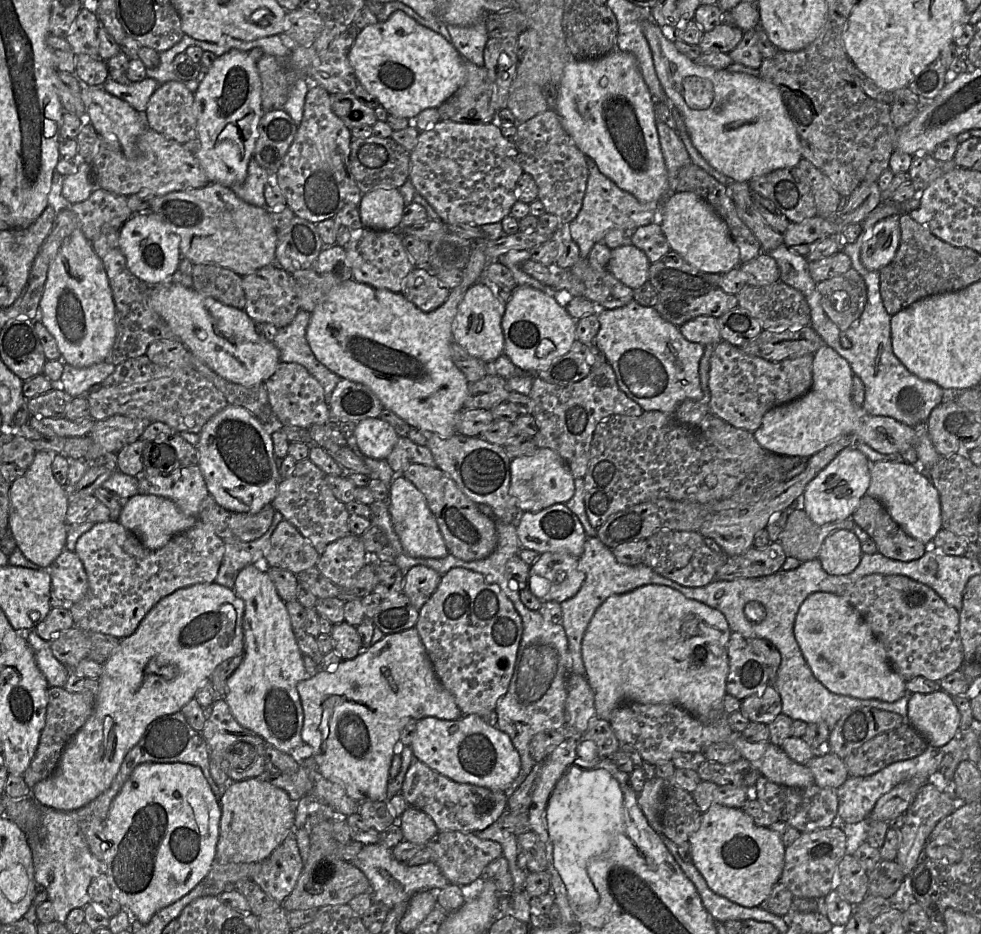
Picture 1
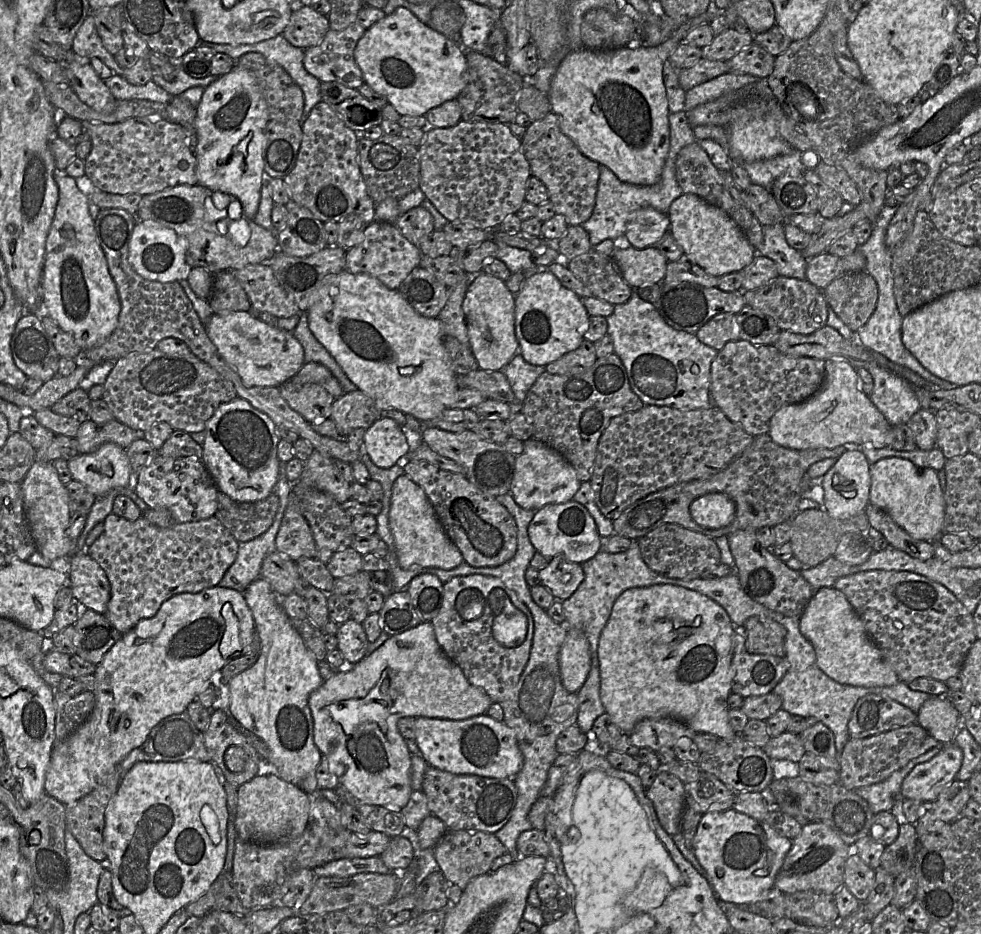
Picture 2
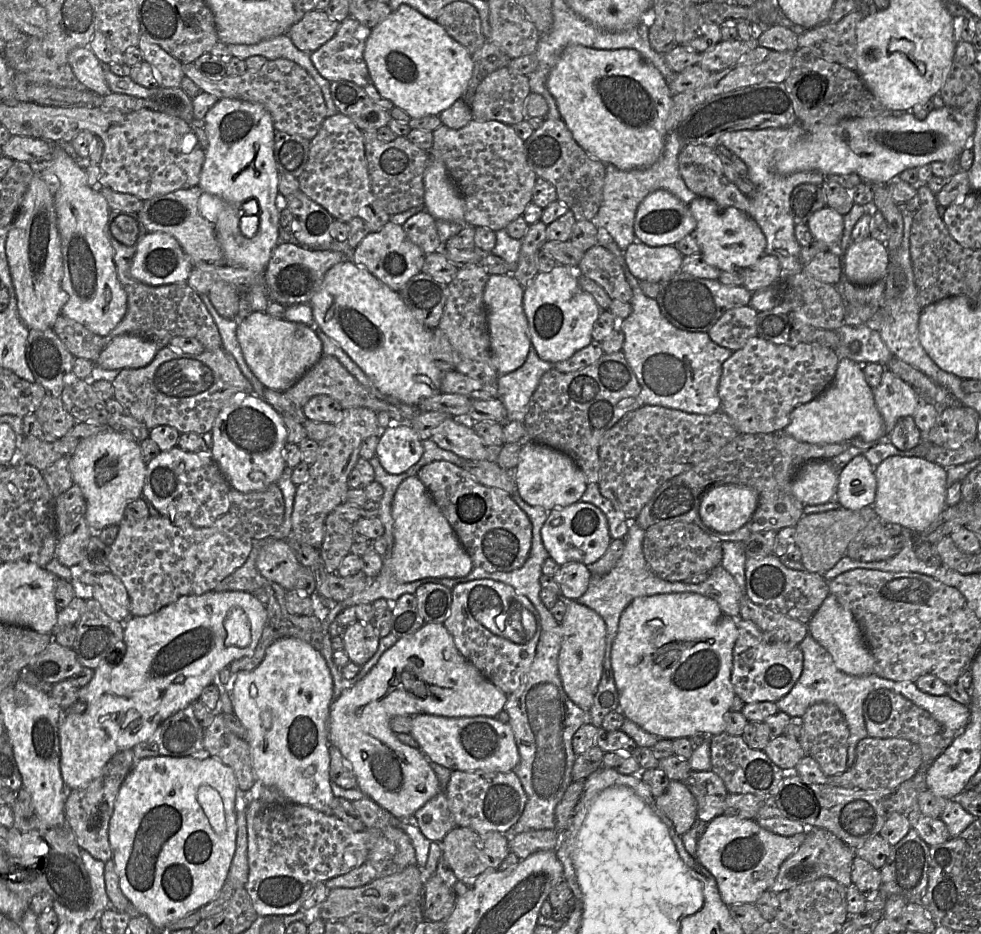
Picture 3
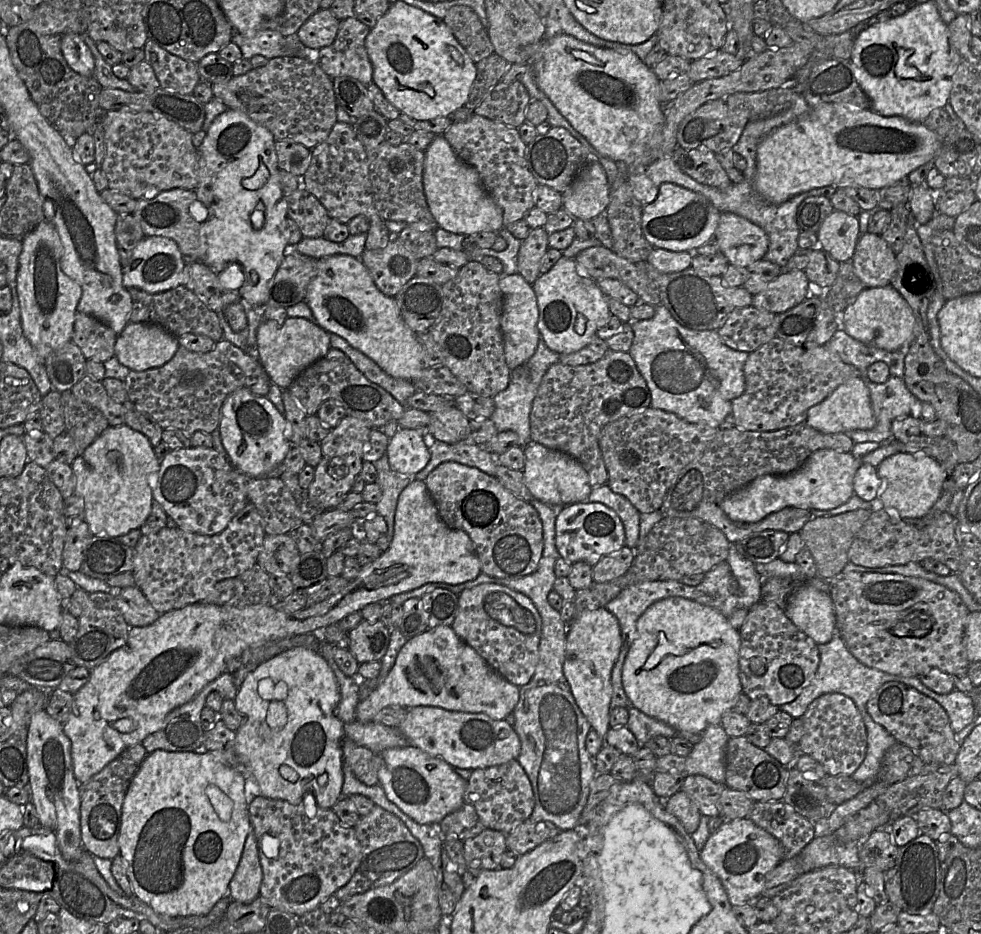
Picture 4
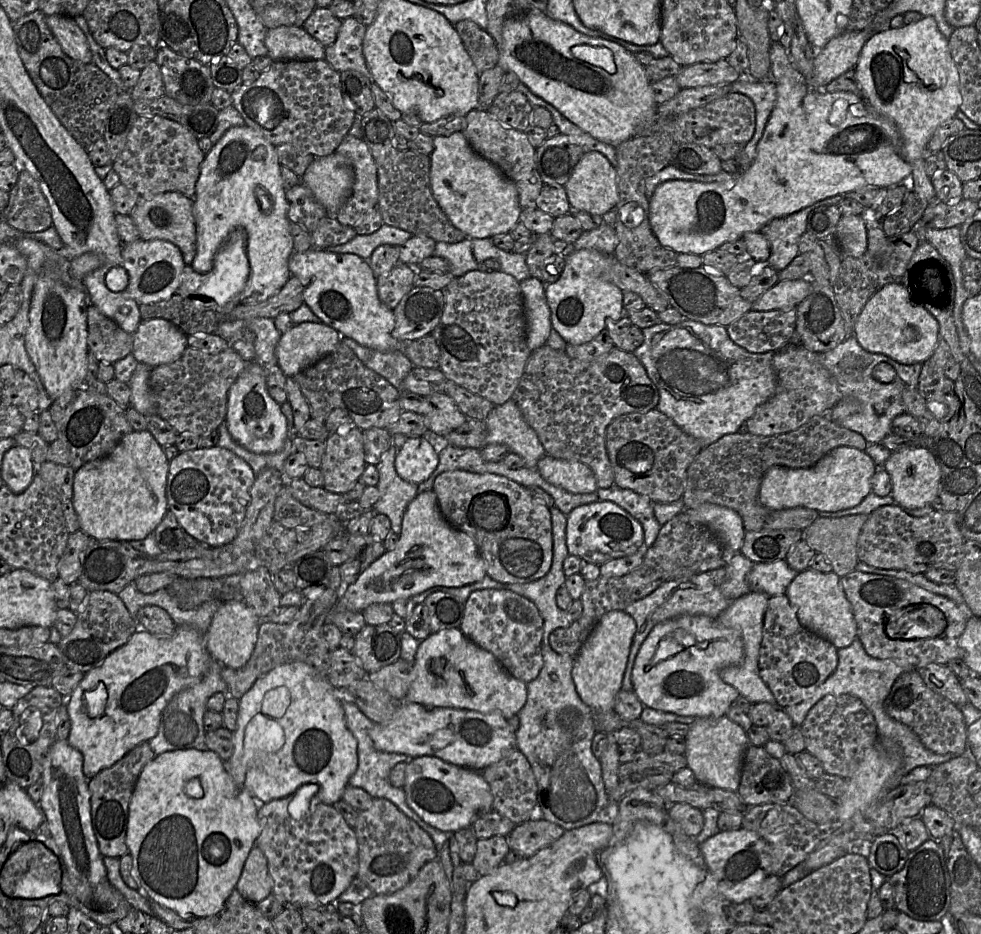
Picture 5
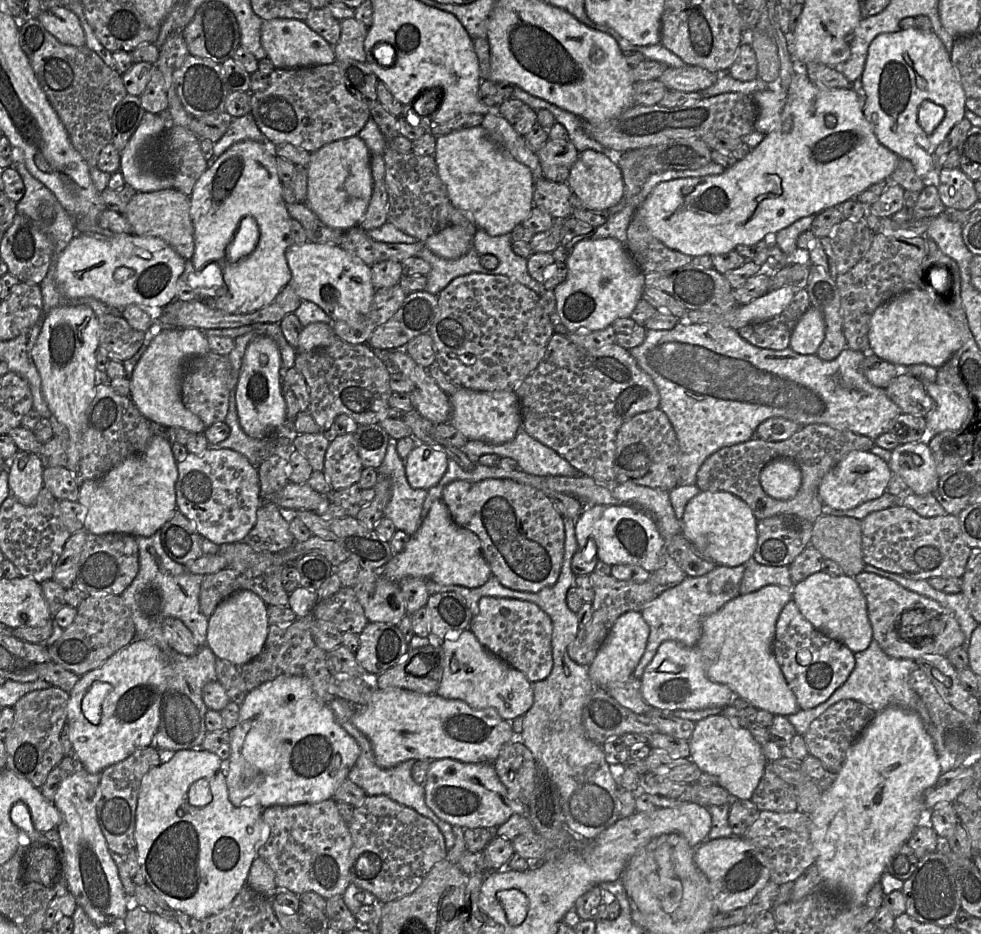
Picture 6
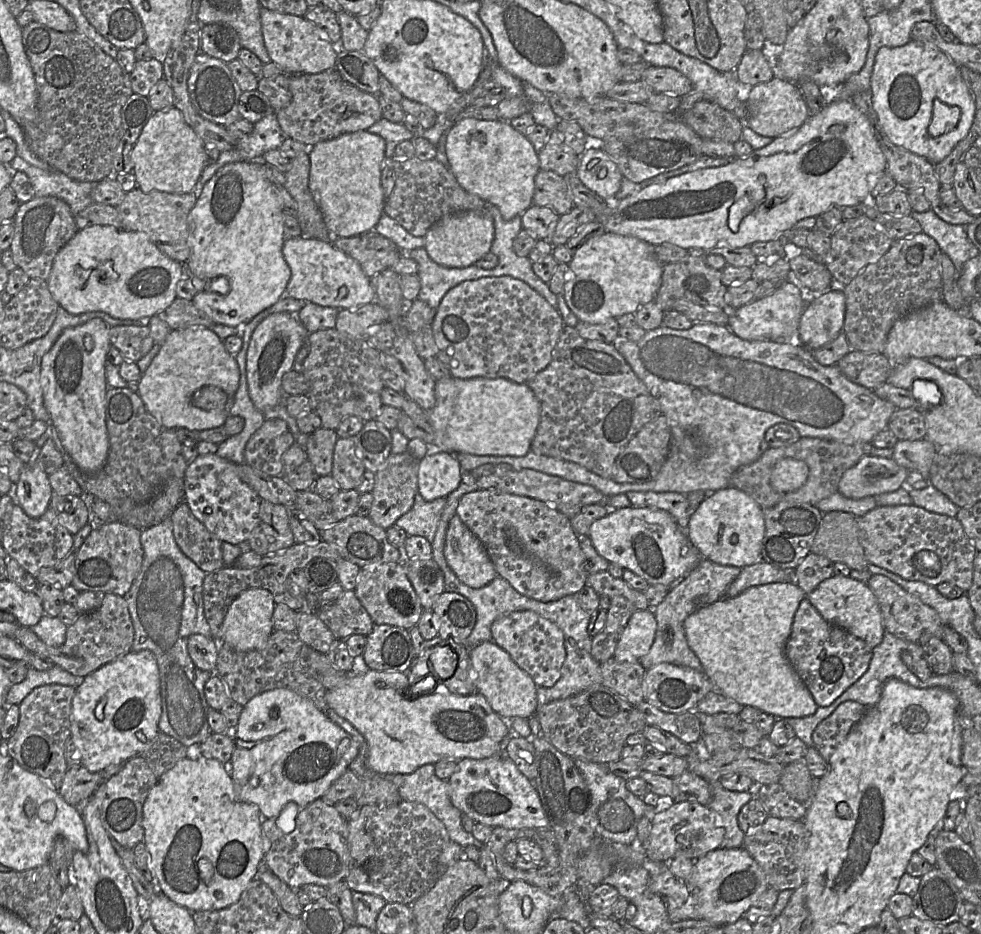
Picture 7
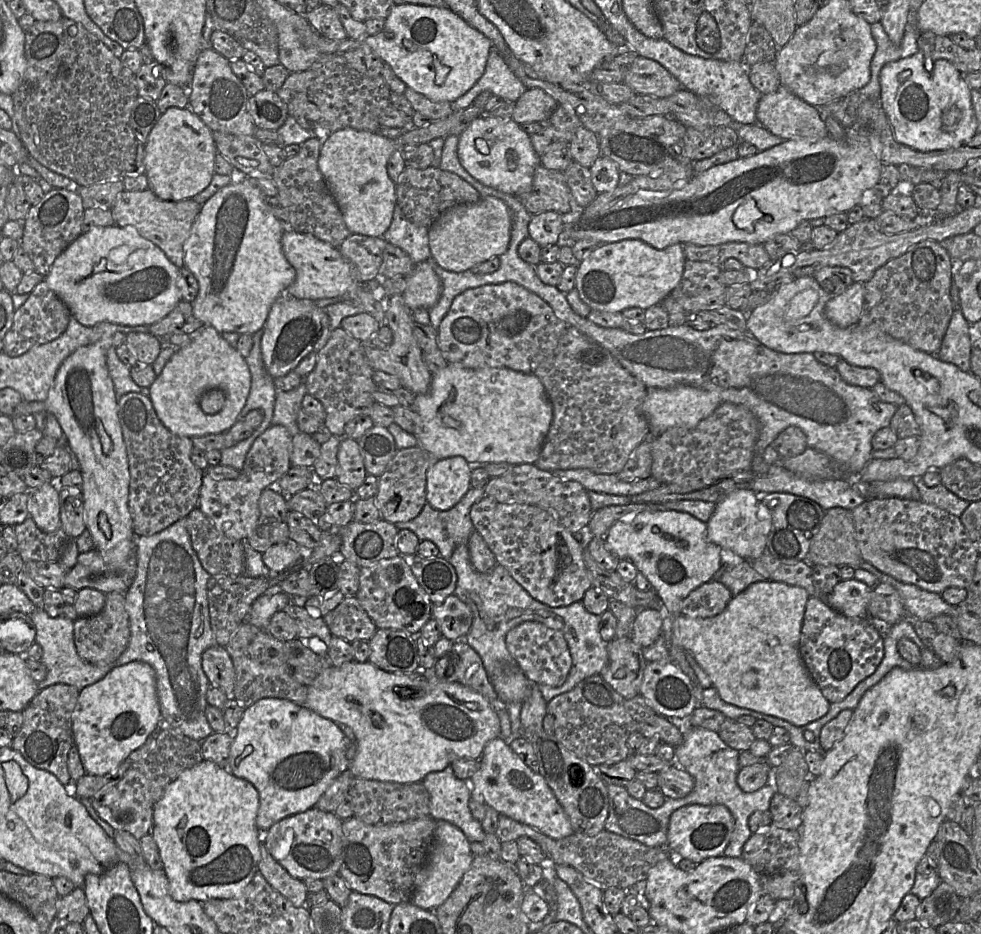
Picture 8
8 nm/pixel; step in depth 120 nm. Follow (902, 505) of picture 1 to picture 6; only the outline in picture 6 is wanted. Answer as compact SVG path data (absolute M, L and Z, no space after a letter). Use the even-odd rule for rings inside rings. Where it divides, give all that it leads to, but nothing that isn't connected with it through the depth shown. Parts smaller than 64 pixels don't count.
M928 436L926 441L917 441L899 444L891 450L891 459L888 463L893 475L900 476L908 486L908 492L916 495L925 495L932 493L937 486L938 476L936 463L932 451L928 445Z

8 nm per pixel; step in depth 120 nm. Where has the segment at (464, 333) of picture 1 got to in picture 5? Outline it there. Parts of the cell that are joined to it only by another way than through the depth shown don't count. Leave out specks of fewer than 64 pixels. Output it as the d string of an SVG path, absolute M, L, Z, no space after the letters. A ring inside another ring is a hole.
M535 277L520 282L525 307L527 345L531 351L546 344L552 330L545 286L543 281Z

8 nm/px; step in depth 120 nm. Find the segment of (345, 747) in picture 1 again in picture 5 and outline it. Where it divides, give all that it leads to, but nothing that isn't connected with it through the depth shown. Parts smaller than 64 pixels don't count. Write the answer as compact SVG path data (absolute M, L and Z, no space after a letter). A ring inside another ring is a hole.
M459 628L443 629L422 640L412 666L405 701L483 714L500 712L506 719L517 715L527 701L527 683L509 674L492 653L468 639ZM434 756L412 758L402 787L409 807L427 824L446 833L471 827L482 814L493 811L493 795L482 772L447 763Z

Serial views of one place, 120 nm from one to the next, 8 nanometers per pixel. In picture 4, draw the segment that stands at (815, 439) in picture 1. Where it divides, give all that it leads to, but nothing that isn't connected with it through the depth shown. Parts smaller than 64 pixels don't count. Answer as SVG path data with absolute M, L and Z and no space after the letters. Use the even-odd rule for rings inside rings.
M852 377L838 386L828 397L809 408L805 424L823 433L848 433L853 430L871 430L876 425L870 392L861 377Z

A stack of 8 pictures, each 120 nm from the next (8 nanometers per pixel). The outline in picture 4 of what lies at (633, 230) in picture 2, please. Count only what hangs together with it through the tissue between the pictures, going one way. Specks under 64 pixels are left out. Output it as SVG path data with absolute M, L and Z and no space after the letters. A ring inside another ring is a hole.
M665 182L661 184L657 198L643 208L642 231L654 248L674 252L695 250L713 240L721 213L704 195Z

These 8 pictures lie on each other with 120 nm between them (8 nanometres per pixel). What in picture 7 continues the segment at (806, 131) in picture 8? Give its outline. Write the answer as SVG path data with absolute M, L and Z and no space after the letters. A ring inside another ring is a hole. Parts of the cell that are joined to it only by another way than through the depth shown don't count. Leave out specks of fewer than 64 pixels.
M780 78L759 83L747 89L747 118L745 125L761 136L776 138L798 129L810 116L806 101L797 84Z

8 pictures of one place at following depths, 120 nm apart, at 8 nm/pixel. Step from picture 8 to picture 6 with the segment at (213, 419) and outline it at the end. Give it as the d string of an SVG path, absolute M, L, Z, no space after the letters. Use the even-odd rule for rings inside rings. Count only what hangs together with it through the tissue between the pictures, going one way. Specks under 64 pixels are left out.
M163 328L149 344L131 377L130 398L148 420L164 426L181 427L195 434L204 433L206 425L188 410L181 397L181 382L188 360L210 352L207 334L195 328Z

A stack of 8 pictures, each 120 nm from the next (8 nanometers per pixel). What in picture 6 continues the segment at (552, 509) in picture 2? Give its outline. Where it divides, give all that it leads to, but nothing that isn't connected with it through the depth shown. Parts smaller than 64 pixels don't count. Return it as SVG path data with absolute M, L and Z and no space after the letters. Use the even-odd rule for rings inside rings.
M625 505L586 507L575 521L575 537L578 549L584 548L592 539L596 543L596 555L600 562L610 566L636 565L649 573L660 566L661 553L665 549L665 541L654 520L639 509Z

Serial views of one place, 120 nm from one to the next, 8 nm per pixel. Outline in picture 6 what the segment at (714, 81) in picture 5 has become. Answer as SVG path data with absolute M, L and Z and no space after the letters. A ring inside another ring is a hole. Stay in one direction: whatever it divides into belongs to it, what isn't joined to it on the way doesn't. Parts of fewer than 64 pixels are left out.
M699 66L668 67L659 77L669 91L701 92L712 86L719 75Z

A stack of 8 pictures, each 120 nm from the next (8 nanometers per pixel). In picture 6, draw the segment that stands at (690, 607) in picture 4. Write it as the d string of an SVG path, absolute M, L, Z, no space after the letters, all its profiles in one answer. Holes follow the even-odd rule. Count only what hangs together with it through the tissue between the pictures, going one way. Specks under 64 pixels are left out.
M664 641L657 649L641 678L641 694L645 702L661 710L699 710L728 706L735 697L725 684L711 681L705 672L705 660L696 646L686 647L675 641Z

